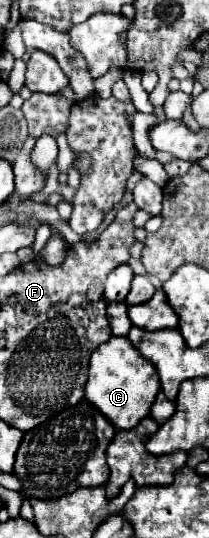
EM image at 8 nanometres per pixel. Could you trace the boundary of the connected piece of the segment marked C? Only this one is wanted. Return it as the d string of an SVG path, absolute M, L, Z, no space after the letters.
M111 336L109 342L101 344L91 354L85 398L95 404L117 430L135 428L143 418L147 418L159 388L157 370L153 368L153 364L149 364L149 360L143 360L143 356L131 346L131 340L127 336Z

